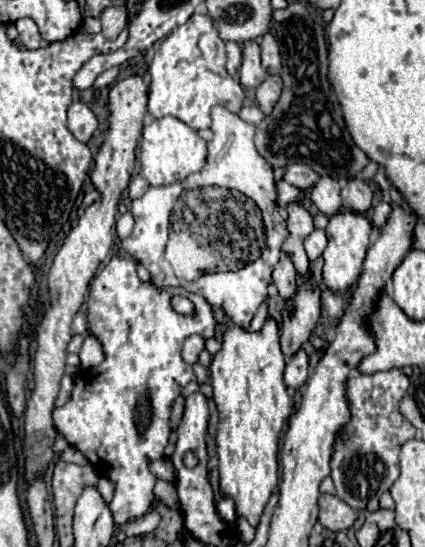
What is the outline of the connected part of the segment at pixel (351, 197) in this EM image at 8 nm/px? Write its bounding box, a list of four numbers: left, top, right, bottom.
[341,178,373,212]

